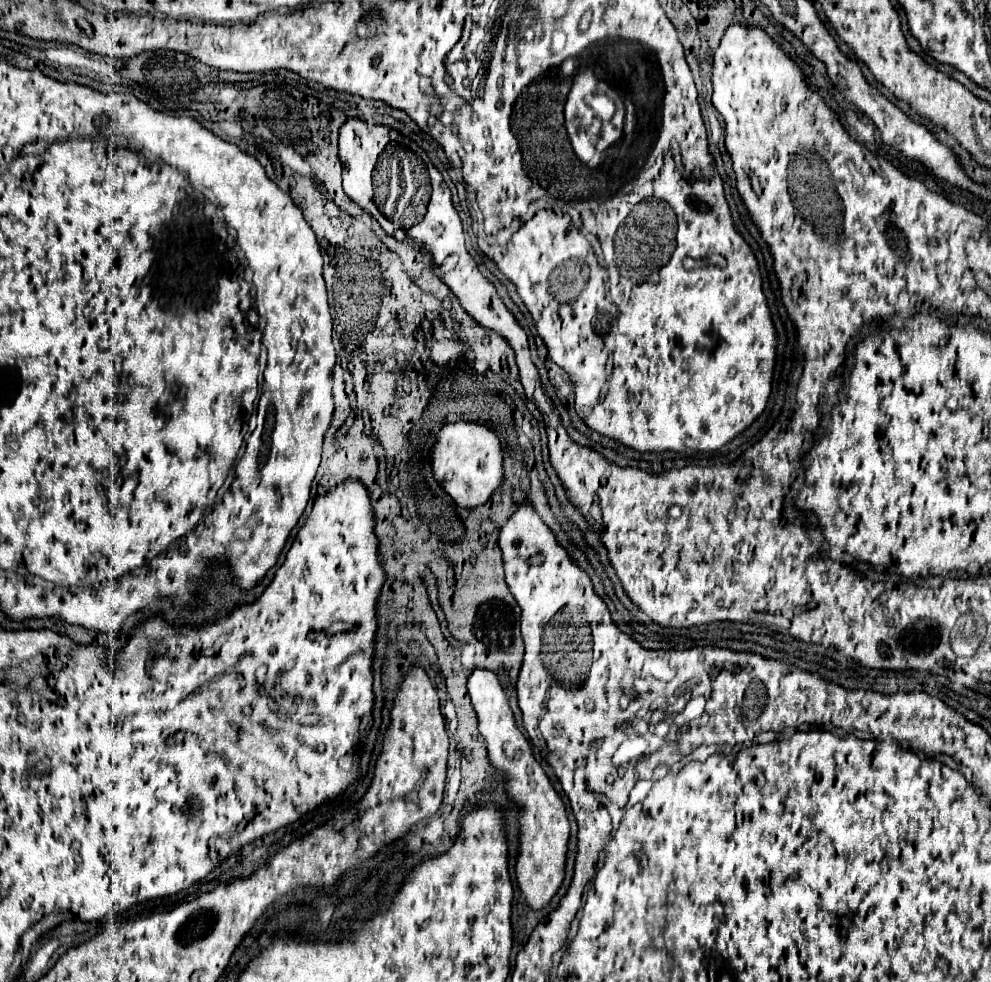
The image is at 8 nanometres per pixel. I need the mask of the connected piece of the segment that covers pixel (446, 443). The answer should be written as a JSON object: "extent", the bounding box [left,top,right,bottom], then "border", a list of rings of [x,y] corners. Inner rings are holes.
{"extent":[430,422,502,508],"border":[[[452,422],[438,430],[434,444],[430,446],[430,468],[434,480],[446,490],[446,494],[462,508],[476,508],[488,502],[492,492],[500,486],[502,478],[502,448],[498,436],[478,422]]]}

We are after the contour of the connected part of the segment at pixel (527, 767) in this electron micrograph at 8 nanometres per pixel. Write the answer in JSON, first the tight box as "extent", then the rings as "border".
{"extent":[468,668,570,910],"border":[[[474,668],[468,676],[468,692],[470,692],[470,698],[472,698],[472,706],[478,714],[480,734],[484,736],[486,746],[488,746],[490,764],[494,768],[506,772],[506,776],[508,776],[508,796],[510,796],[512,802],[522,806],[522,814],[520,814],[522,836],[520,836],[520,852],[518,852],[518,858],[516,858],[516,878],[518,878],[518,886],[520,886],[522,894],[526,896],[528,906],[532,910],[540,910],[540,908],[550,904],[550,900],[556,896],[556,892],[560,890],[562,880],[566,876],[566,856],[568,856],[568,840],[570,840],[570,822],[568,822],[568,816],[566,816],[566,806],[564,806],[562,798],[558,796],[558,792],[554,790],[554,786],[550,784],[550,778],[546,776],[542,766],[536,762],[530,742],[518,730],[512,708],[508,704],[508,696],[504,694],[504,690],[500,686],[498,676],[488,668]]]}

